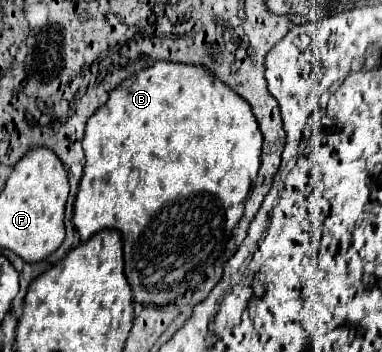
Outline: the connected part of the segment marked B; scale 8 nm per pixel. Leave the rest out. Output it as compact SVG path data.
M156 61L152 67L138 71L136 75L128 77L120 87L116 87L110 93L110 99L106 105L102 105L92 119L86 123L86 135L84 135L84 153L86 153L86 165L80 179L80 189L74 201L74 227L80 233L82 241L88 241L94 233L100 229L116 229L122 235L124 243L124 275L132 287L132 295L136 303L154 303L154 305L166 305L176 301L180 295L190 291L196 283L204 281L210 269L214 267L216 259L224 251L228 239L232 237L232 229L238 225L244 201L248 197L250 185L256 181L258 169L260 169L260 147L262 147L262 133L258 129L258 121L248 105L246 99L240 99L236 91L232 91L228 85L220 83L216 75L208 73L208 69L198 65L182 65L172 61Z

